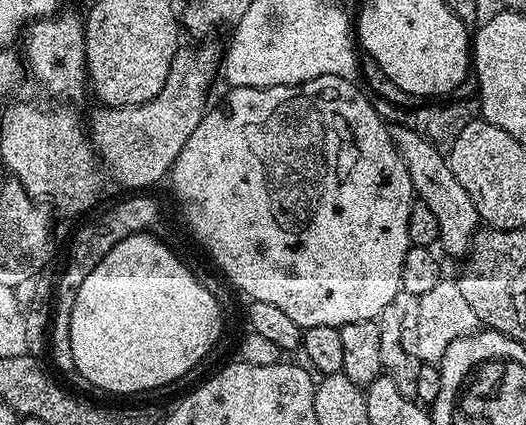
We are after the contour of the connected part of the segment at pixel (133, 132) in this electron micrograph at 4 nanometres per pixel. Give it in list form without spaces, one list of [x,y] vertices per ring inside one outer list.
[[[179,47],[178,53],[172,58],[172,70],[168,70],[168,78],[164,82],[164,90],[156,94],[156,98],[136,107],[100,108],[88,122],[88,134],[91,143],[103,165],[112,172],[115,180],[126,190],[140,192],[150,186],[167,179],[173,168],[180,150],[184,150],[184,142],[192,138],[192,130],[200,126],[203,116],[208,111],[206,95],[210,92],[210,83],[216,80],[216,69],[220,64],[220,52],[214,48]]]

